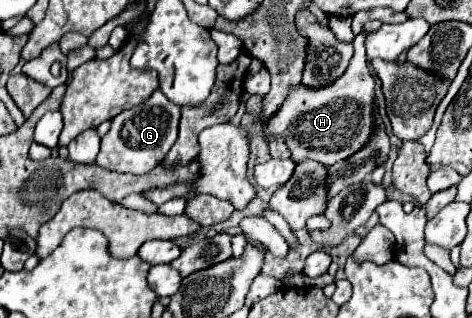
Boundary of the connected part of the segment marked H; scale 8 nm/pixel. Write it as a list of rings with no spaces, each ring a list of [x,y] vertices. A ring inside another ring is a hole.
[[[369,20],[353,40],[353,58],[341,78],[331,82],[331,86],[323,86],[323,90],[307,90],[307,86],[291,86],[291,94],[287,94],[287,102],[271,116],[263,120],[263,96],[247,98],[247,112],[257,120],[255,124],[261,128],[263,140],[271,142],[271,138],[283,138],[287,148],[291,150],[293,162],[303,162],[303,158],[313,158],[323,166],[331,166],[337,160],[345,160],[355,150],[359,150],[371,134],[373,118],[371,118],[371,100],[373,100],[373,74],[369,68],[369,60],[365,54],[363,42],[367,40],[367,32],[375,32],[383,26],[379,20]]]

